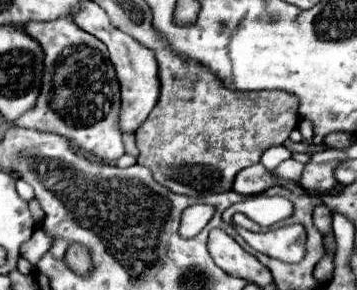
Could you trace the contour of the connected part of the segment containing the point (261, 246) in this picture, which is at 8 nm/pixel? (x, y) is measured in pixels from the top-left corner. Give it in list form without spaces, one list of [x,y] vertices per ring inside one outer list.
[[[301,224],[277,228],[265,234],[255,234],[241,226],[235,226],[235,230],[253,250],[267,254],[271,258],[277,258],[283,262],[299,262],[305,256],[307,232]]]

